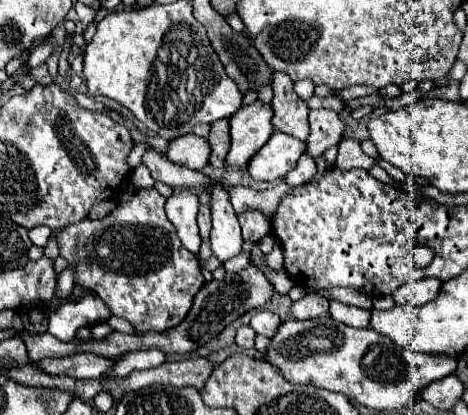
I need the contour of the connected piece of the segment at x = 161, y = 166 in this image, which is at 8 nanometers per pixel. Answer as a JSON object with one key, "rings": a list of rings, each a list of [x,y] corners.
{"rings":[[[149,148],[147,154],[143,154],[143,164],[151,170],[151,176],[155,180],[161,180],[161,182],[169,184],[171,188],[193,188],[199,184],[209,188],[213,184],[207,176],[203,176],[197,170],[189,170],[189,168],[183,168],[179,164],[169,162],[155,148]]]}

